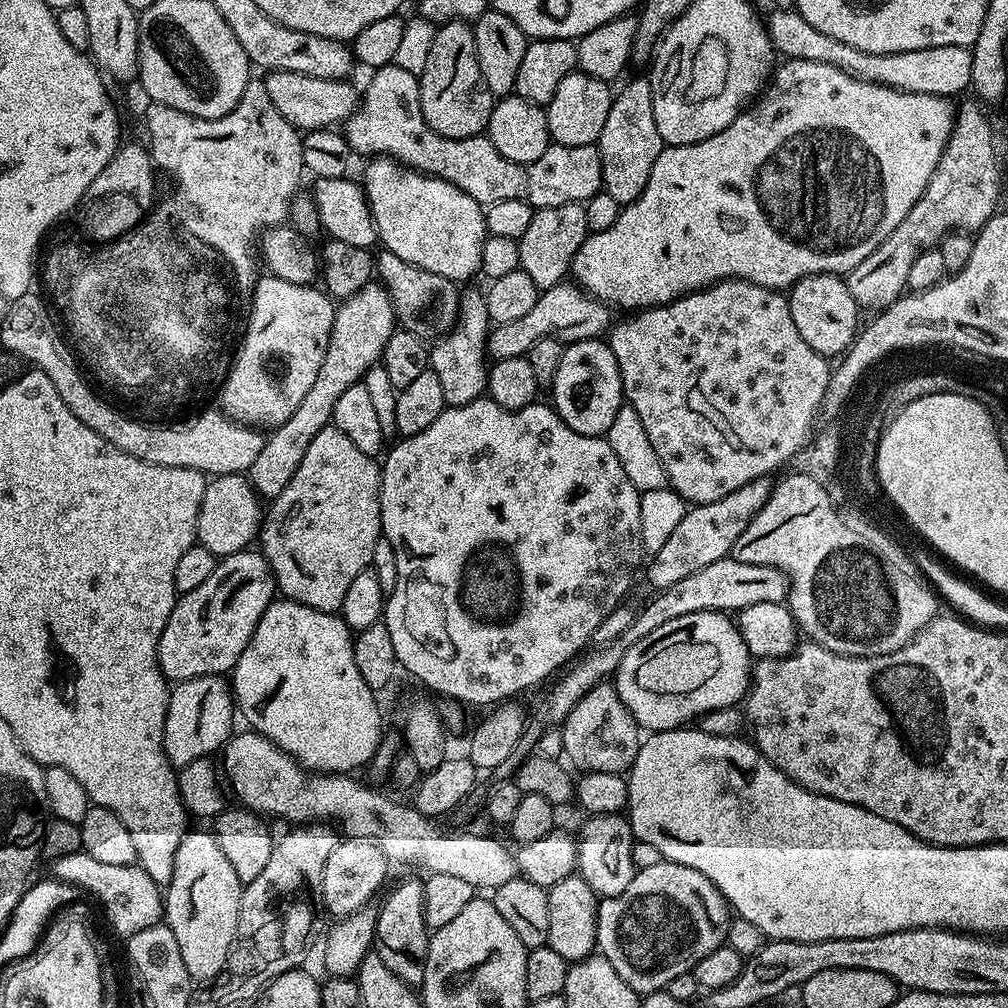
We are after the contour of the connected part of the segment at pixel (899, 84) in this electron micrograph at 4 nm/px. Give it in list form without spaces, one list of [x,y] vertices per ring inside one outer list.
[[[776,10],[772,17],[767,17],[768,37],[772,40],[773,49],[781,52],[781,57],[790,60],[809,60],[834,66],[851,76],[857,76],[871,84],[884,84],[887,88],[897,88],[903,92],[914,94],[930,94],[945,98],[956,98],[959,92],[968,92],[972,87],[972,50],[962,46],[930,46],[926,50],[906,50],[898,54],[866,54],[862,50],[854,50],[854,46],[846,46],[846,42],[838,42],[838,38],[830,38],[830,34],[822,34],[822,30],[814,30],[806,18],[802,18],[795,10]]]

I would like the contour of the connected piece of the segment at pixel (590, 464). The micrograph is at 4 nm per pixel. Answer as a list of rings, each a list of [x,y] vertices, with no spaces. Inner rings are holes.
[[[481,398],[453,408],[445,407],[444,412],[438,414],[426,430],[422,430],[422,434],[397,439],[397,444],[387,449],[388,457],[382,460],[380,527],[383,539],[394,546],[394,558],[398,558],[398,582],[394,590],[387,593],[382,623],[390,630],[397,665],[403,671],[405,668],[414,679],[421,680],[430,691],[448,696],[444,698],[464,706],[508,700],[542,683],[547,676],[555,677],[565,665],[575,661],[588,648],[588,640],[590,644],[600,623],[615,608],[621,607],[623,600],[620,599],[631,590],[636,571],[640,568],[640,559],[646,556],[640,537],[642,524],[639,522],[642,493],[636,489],[634,482],[630,482],[630,478],[626,478],[626,470],[622,470],[618,454],[610,450],[604,436],[587,436],[578,434],[578,430],[570,430],[555,407],[540,403],[533,402],[513,412],[491,398]]]

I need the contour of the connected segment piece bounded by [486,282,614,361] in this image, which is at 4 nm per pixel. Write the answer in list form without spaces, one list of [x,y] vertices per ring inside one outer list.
[[[575,283],[556,284],[552,288],[543,289],[531,310],[522,318],[518,318],[518,322],[497,324],[489,331],[486,343],[487,355],[493,361],[527,356],[534,342],[549,334],[564,342],[603,337],[614,320],[614,316],[608,312],[611,312],[609,305],[590,298],[588,293]]]

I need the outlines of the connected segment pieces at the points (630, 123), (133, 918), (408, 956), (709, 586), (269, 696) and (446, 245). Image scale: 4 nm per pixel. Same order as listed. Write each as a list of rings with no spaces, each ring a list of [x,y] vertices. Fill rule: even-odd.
[[[647,75],[632,80],[621,92],[617,91],[612,97],[612,109],[606,114],[606,126],[602,126],[602,134],[598,141],[600,161],[602,162],[603,191],[614,198],[622,206],[633,204],[646,190],[646,182],[650,182],[650,170],[654,170],[654,162],[658,162],[658,154],[665,150],[662,134],[658,134],[658,122],[654,122],[654,94],[652,81]]]
[[[83,850],[74,854],[66,854],[62,858],[51,861],[51,875],[55,879],[71,884],[77,889],[85,888],[100,899],[112,928],[121,938],[138,934],[138,930],[146,930],[150,926],[161,923],[164,911],[162,892],[158,885],[145,874],[143,868],[127,864],[126,866],[109,866],[106,862],[98,862],[98,858],[90,858]]]
[[[404,880],[384,900],[384,905],[379,905],[376,913],[376,935],[374,944],[377,955],[379,955],[402,982],[413,986],[420,986],[424,983],[424,960],[428,957],[428,942],[430,932],[424,921],[424,880]]]
[[[725,558],[718,562],[710,562],[710,566],[702,566],[702,570],[690,574],[687,578],[682,578],[682,582],[676,582],[674,586],[659,591],[656,596],[641,613],[638,612],[633,617],[630,626],[618,638],[612,640],[608,645],[597,647],[596,652],[592,654],[587,653],[554,682],[557,683],[552,690],[543,698],[533,714],[531,712],[529,715],[525,723],[523,738],[516,747],[512,759],[502,762],[502,766],[495,768],[494,772],[497,777],[511,777],[515,773],[517,763],[522,761],[524,755],[527,755],[539,743],[542,733],[548,728],[563,725],[565,718],[569,716],[570,710],[577,702],[594,685],[613,675],[619,668],[626,650],[642,638],[646,638],[646,634],[650,634],[650,630],[658,630],[658,626],[662,626],[662,622],[670,622],[670,618],[682,618],[682,614],[713,610],[732,614],[746,606],[758,606],[758,602],[785,603],[790,596],[790,577],[780,568],[758,566],[750,562],[738,562],[735,558]]]
[[[287,598],[273,599],[270,607],[262,614],[246,650],[242,650],[236,667],[230,673],[230,687],[239,715],[241,712],[248,719],[247,727],[259,732],[267,740],[273,740],[283,752],[289,752],[294,759],[299,760],[304,765],[305,769],[311,770],[313,773],[355,773],[357,771],[355,768],[360,768],[363,764],[367,765],[380,749],[382,733],[380,733],[380,708],[376,705],[377,693],[362,678],[362,674],[358,674],[358,662],[354,662],[354,633],[349,628],[348,623],[344,621],[344,617],[339,614],[319,612],[310,606],[302,606]]]
[[[377,156],[367,162],[362,187],[376,223],[379,243],[387,251],[398,254],[398,258],[453,282],[477,275],[484,238],[488,235],[482,205],[470,198],[470,194],[458,190],[458,186],[419,172],[390,156]]]

